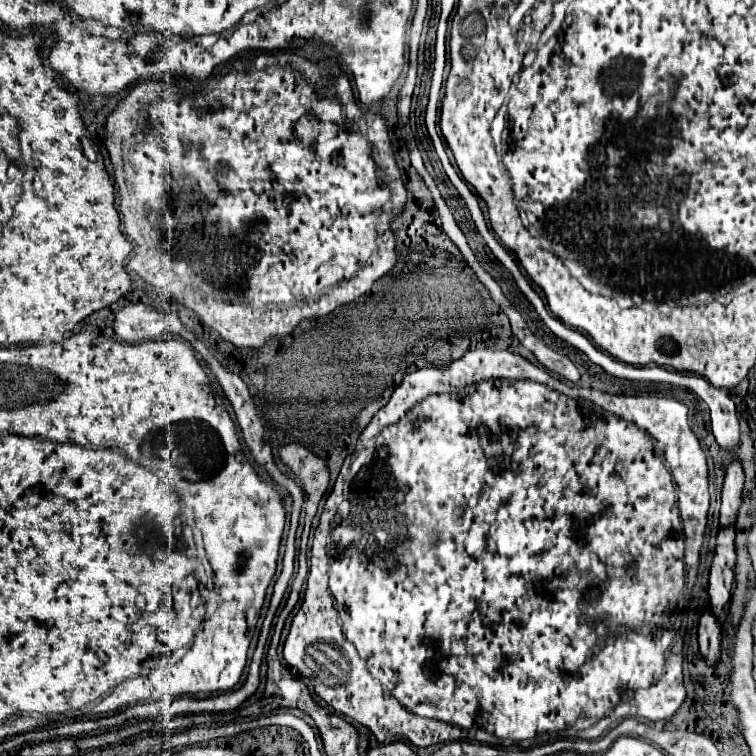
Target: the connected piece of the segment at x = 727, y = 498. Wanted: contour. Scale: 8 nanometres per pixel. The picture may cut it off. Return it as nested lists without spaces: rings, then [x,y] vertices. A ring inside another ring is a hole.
[[[739,462],[729,464],[727,474],[725,474],[725,484],[723,484],[723,504],[721,504],[721,516],[719,516],[721,528],[737,522],[743,482],[745,482],[745,476],[743,476],[741,464]]]

